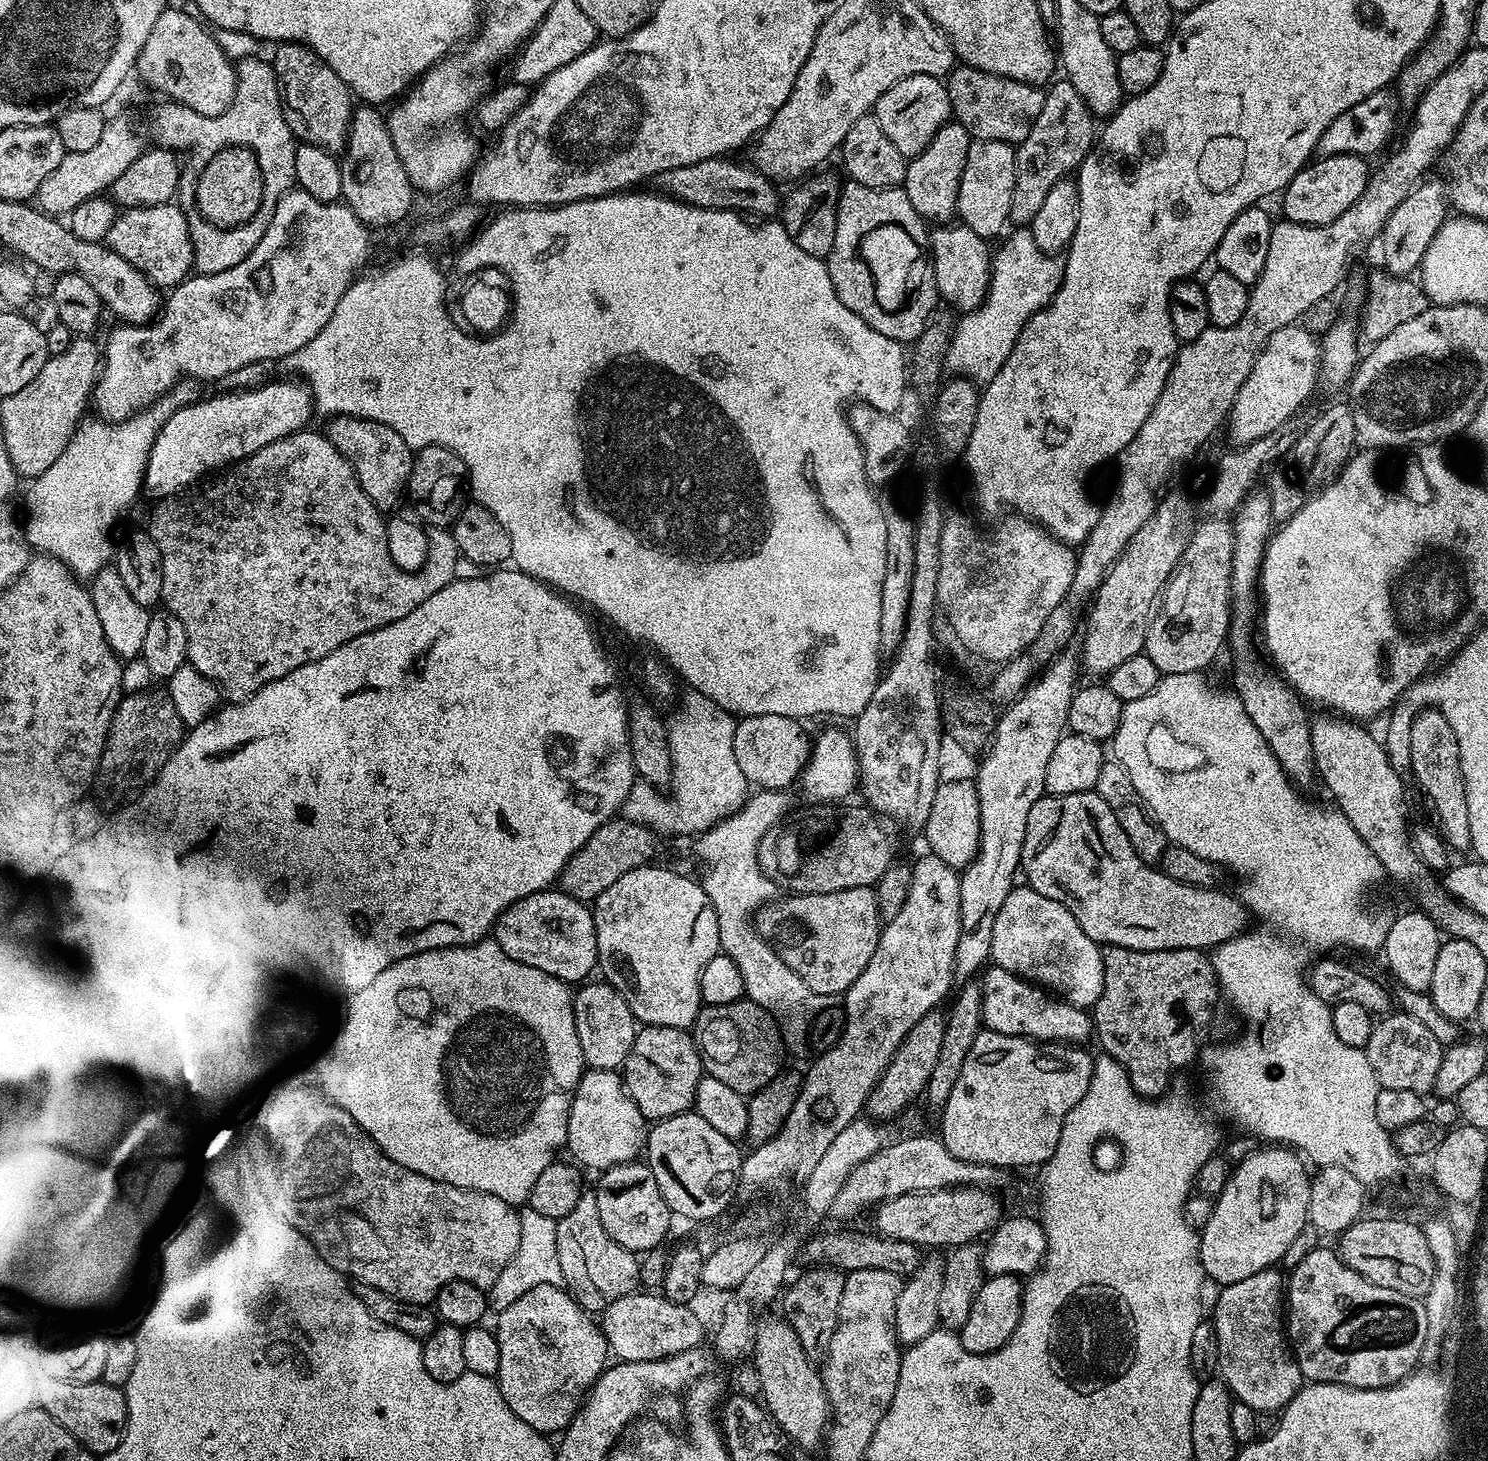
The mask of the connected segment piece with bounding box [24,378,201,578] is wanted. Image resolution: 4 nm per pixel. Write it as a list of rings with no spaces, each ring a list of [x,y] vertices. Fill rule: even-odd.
[[[184,378],[181,379],[180,383],[174,385],[172,389],[170,389],[168,395],[161,396],[152,407],[145,408],[143,412],[136,413],[136,415],[131,416],[129,420],[109,423],[109,421],[103,418],[95,418],[96,420],[91,420],[91,418],[85,419],[80,427],[77,428],[76,433],[73,434],[72,439],[68,441],[66,450],[62,450],[62,454],[54,462],[54,466],[42,470],[42,474],[35,476],[31,483],[29,483],[32,485],[29,486],[28,493],[24,496],[24,508],[28,511],[26,535],[28,537],[29,545],[31,545],[33,549],[41,550],[47,555],[58,557],[58,559],[60,559],[60,561],[62,561],[77,577],[85,578],[84,576],[86,576],[86,578],[92,578],[97,572],[102,571],[109,561],[111,561],[108,559],[112,556],[112,531],[115,530],[116,523],[120,520],[120,515],[135,502],[136,495],[138,495],[139,492],[142,492],[142,489],[144,488],[144,471],[148,465],[150,450],[154,446],[154,438],[158,438],[158,430],[168,421],[170,414],[174,414],[180,408],[184,408],[188,404],[196,403],[198,397],[201,395],[200,388],[201,385],[197,383],[197,381],[191,378]]]

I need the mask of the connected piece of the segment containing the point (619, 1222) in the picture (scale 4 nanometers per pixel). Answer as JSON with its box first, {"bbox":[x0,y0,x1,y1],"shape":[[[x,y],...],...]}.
{"bbox":[594,1162,674,1254],"shape":[[[633,1162],[631,1164],[619,1164],[613,1168],[603,1169],[600,1181],[594,1185],[596,1201],[598,1202],[598,1218],[602,1218],[602,1226],[618,1246],[637,1254],[645,1254],[665,1243],[668,1231],[672,1228],[674,1213],[666,1206],[666,1198],[662,1198],[662,1190],[658,1190],[658,1181],[649,1170],[647,1163]]]}

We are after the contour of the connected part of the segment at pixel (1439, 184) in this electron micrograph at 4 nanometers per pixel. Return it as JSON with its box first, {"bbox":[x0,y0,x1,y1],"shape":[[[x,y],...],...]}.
{"bbox":[1378,178,1450,277],"shape":[[[1428,178],[1417,184],[1412,193],[1402,198],[1402,202],[1398,202],[1394,214],[1386,218],[1386,226],[1378,237],[1380,252],[1384,255],[1383,271],[1395,276],[1411,277],[1420,267],[1426,254],[1426,246],[1430,246],[1434,234],[1444,225],[1449,215],[1448,208],[1450,209],[1446,199],[1446,184],[1443,179],[1432,179]]]}

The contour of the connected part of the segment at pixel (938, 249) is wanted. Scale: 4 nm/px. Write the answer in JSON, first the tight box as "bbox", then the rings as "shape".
{"bbox":[930,222,994,313],"shape":[[[944,222],[930,232],[932,261],[936,275],[936,290],[941,301],[953,304],[957,313],[973,312],[988,293],[990,278],[994,271],[994,256],[988,252],[989,241],[974,234],[965,224]]]}

